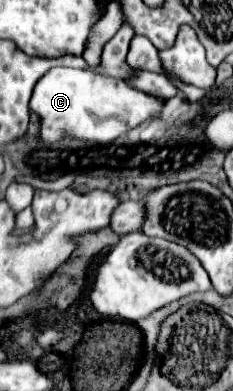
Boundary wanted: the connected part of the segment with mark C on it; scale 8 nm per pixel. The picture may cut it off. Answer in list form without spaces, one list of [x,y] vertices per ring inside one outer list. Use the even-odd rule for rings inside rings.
[[[54,67],[36,83],[30,99],[30,109],[42,121],[40,139],[46,145],[60,143],[64,137],[82,143],[106,145],[126,135],[130,129],[154,121],[162,113],[164,103],[166,99],[162,97],[148,95],[128,85],[124,79],[102,75],[90,67],[88,69]]]

